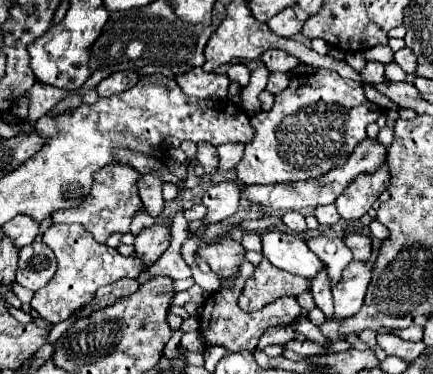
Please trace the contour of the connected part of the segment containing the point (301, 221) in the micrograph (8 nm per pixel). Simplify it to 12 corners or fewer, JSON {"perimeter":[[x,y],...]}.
{"perimeter":[[299,212],[283,214],[283,224],[295,232],[305,232],[305,218]]}

